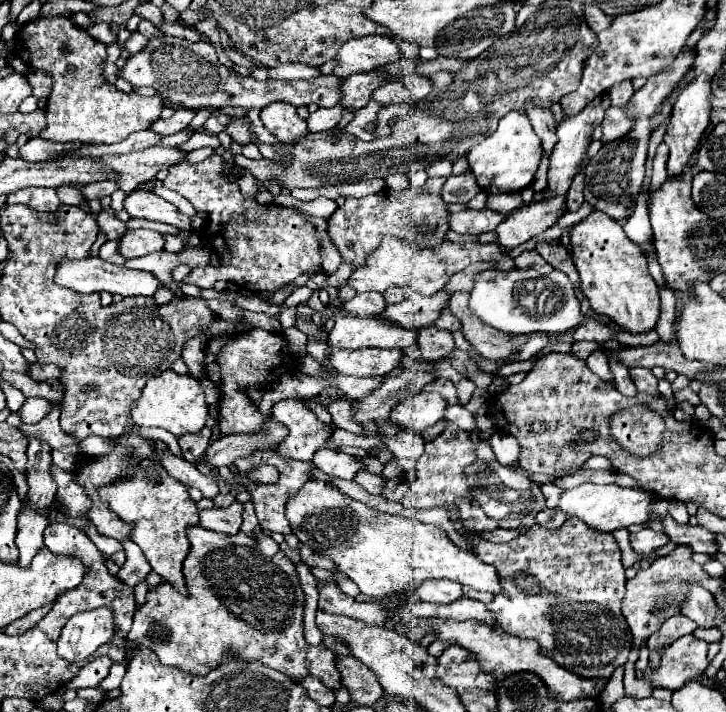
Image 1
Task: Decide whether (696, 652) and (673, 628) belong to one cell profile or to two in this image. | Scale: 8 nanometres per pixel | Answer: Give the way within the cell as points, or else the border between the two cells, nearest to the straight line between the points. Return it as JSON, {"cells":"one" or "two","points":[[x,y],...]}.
{"cells":"two","points":[[661,654],[663,653],[664,647],[667,647],[671,642],[676,641],[676,639],[679,639],[680,637],[693,634]]}

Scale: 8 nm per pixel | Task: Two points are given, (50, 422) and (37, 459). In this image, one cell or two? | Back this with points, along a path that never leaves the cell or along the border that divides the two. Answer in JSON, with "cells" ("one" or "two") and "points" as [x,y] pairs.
{"cells":"two","points":[[29,440],[33,438],[41,439],[42,441],[48,443],[51,446],[51,449],[53,450]]}

